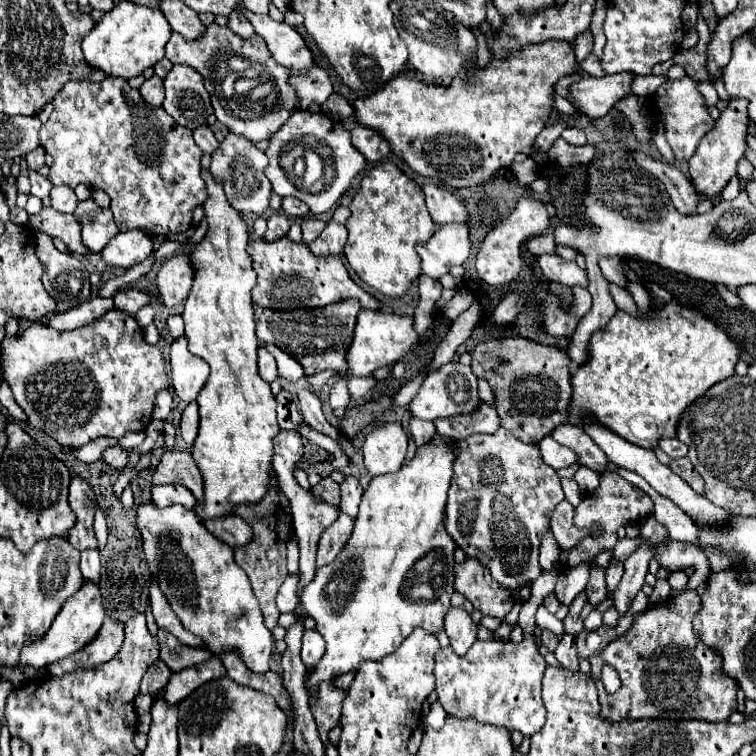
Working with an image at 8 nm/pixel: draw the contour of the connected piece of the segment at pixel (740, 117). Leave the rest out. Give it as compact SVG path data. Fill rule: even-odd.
M731 97L729 105L721 111L719 119L715 121L715 127L701 139L695 155L689 159L689 171L693 177L693 185L699 193L707 197L715 197L721 193L721 189L727 185L727 181L737 173L737 161L743 157L747 145L747 125L749 125L749 115L747 115L747 101L739 97Z

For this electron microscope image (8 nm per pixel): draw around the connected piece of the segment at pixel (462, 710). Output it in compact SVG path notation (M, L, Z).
M546 571L532 583L531 596L522 605L518 618L524 631L521 643L501 639L477 641L465 657L455 655L451 647L439 649L435 655L435 691L449 715L475 717L481 723L521 731L521 735L533 735L545 725L541 679L547 663L535 645L535 614L543 599L554 592L556 583L557 575Z

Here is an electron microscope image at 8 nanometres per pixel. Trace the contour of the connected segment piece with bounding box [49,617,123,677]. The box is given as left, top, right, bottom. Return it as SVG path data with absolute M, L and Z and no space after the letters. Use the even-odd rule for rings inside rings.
M105 617L103 627L99 629L97 637L91 643L87 643L79 653L51 663L49 671L61 677L63 673L71 673L75 669L89 669L107 663L111 657L115 657L115 653L119 653L121 645L123 645L123 625L111 617Z

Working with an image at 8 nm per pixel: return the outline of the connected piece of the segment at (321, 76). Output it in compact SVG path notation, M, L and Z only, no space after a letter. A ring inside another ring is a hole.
M313 65L307 73L289 73L295 93L299 93L299 109L309 111L309 105L325 103L333 93L329 75L319 65Z

